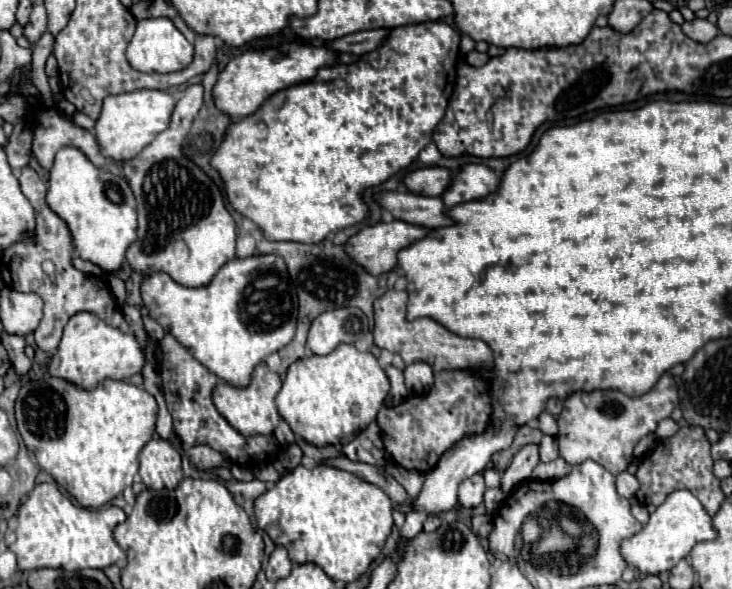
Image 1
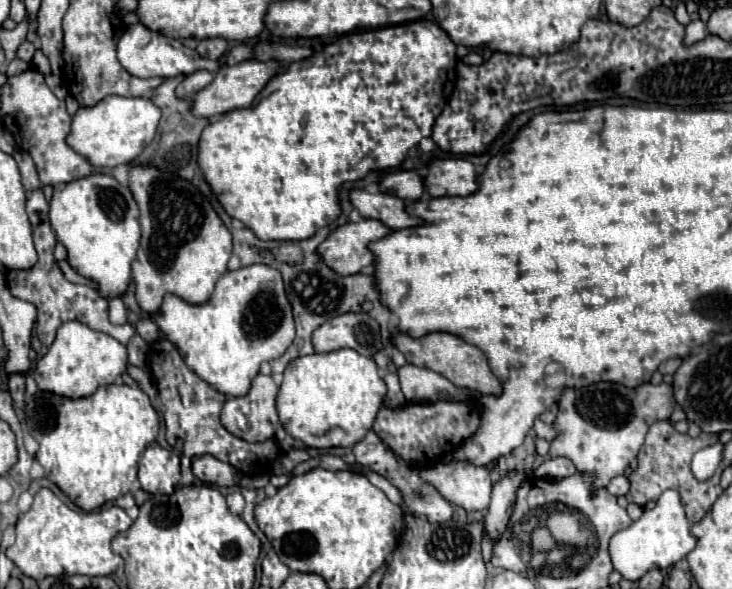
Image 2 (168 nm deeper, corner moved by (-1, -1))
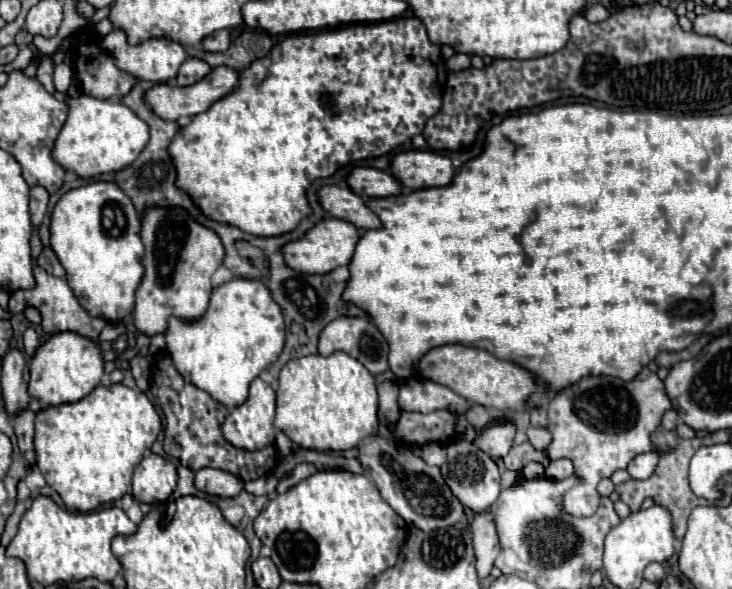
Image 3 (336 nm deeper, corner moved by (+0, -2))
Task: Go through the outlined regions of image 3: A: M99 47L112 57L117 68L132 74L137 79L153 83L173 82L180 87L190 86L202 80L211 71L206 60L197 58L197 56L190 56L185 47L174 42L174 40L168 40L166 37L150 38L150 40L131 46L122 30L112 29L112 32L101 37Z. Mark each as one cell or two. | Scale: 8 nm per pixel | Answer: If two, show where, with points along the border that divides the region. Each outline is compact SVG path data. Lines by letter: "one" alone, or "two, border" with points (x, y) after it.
A: two, border (188, 54), (177, 69), (173, 82)

